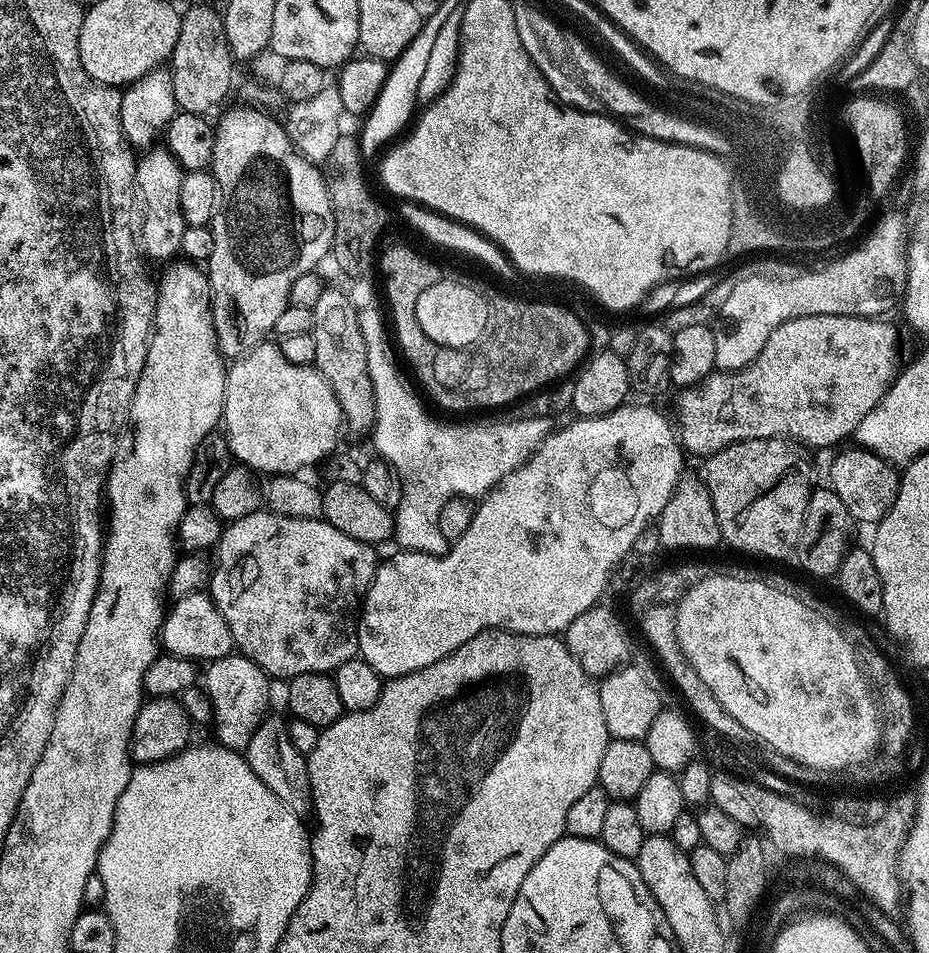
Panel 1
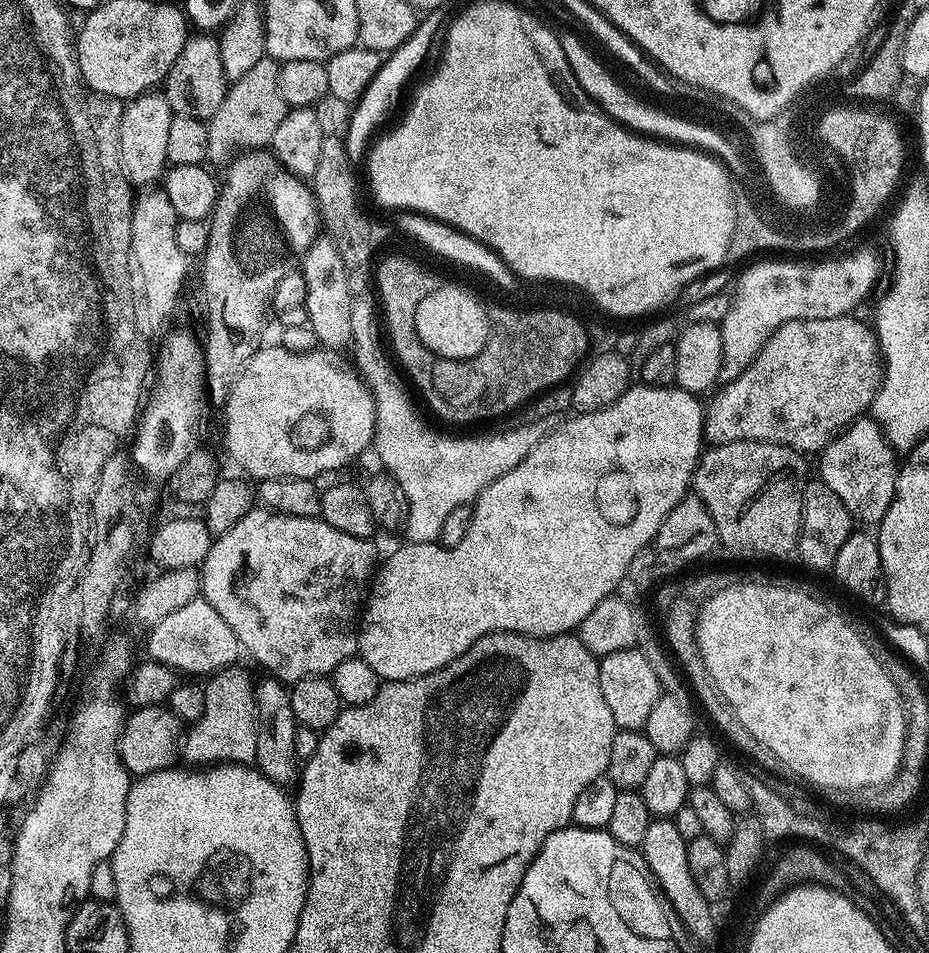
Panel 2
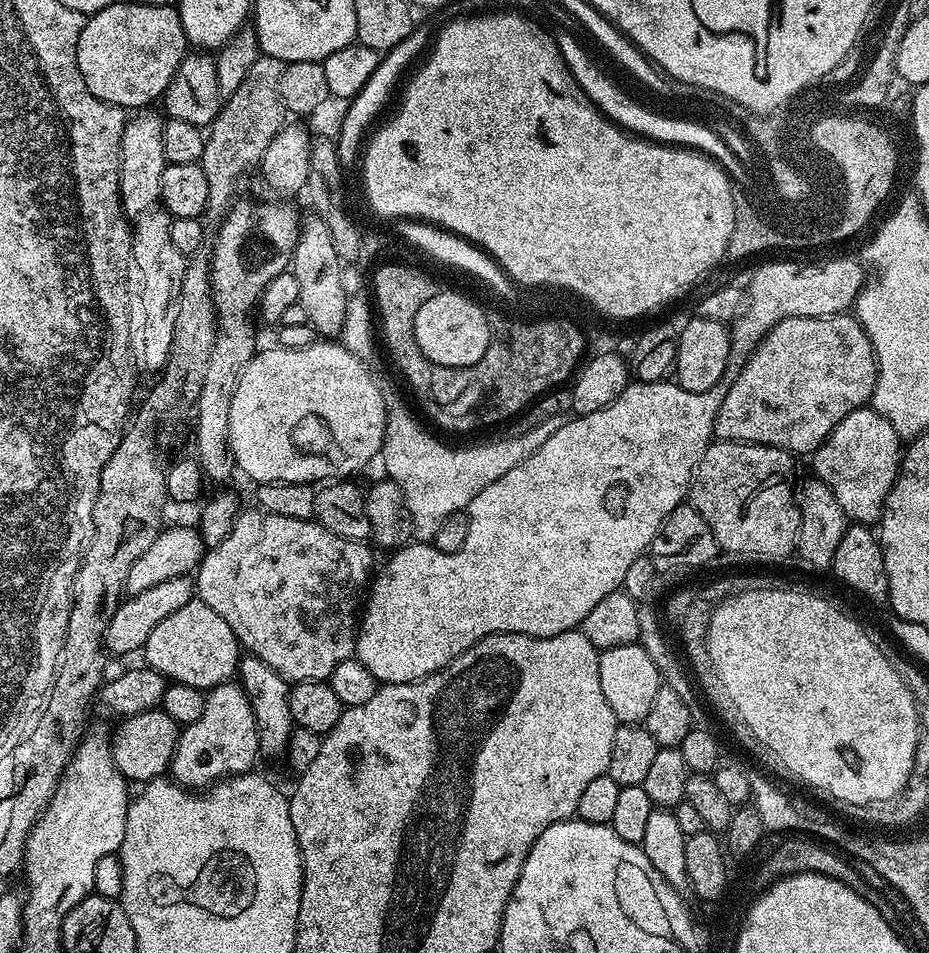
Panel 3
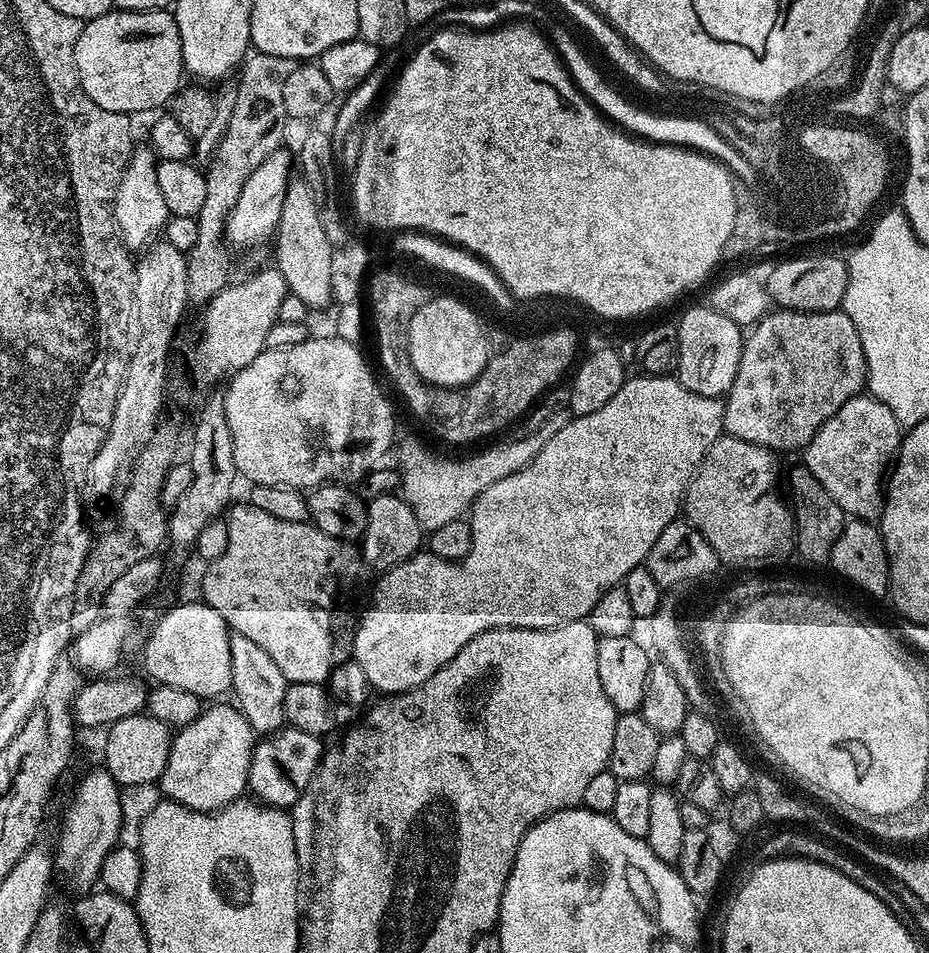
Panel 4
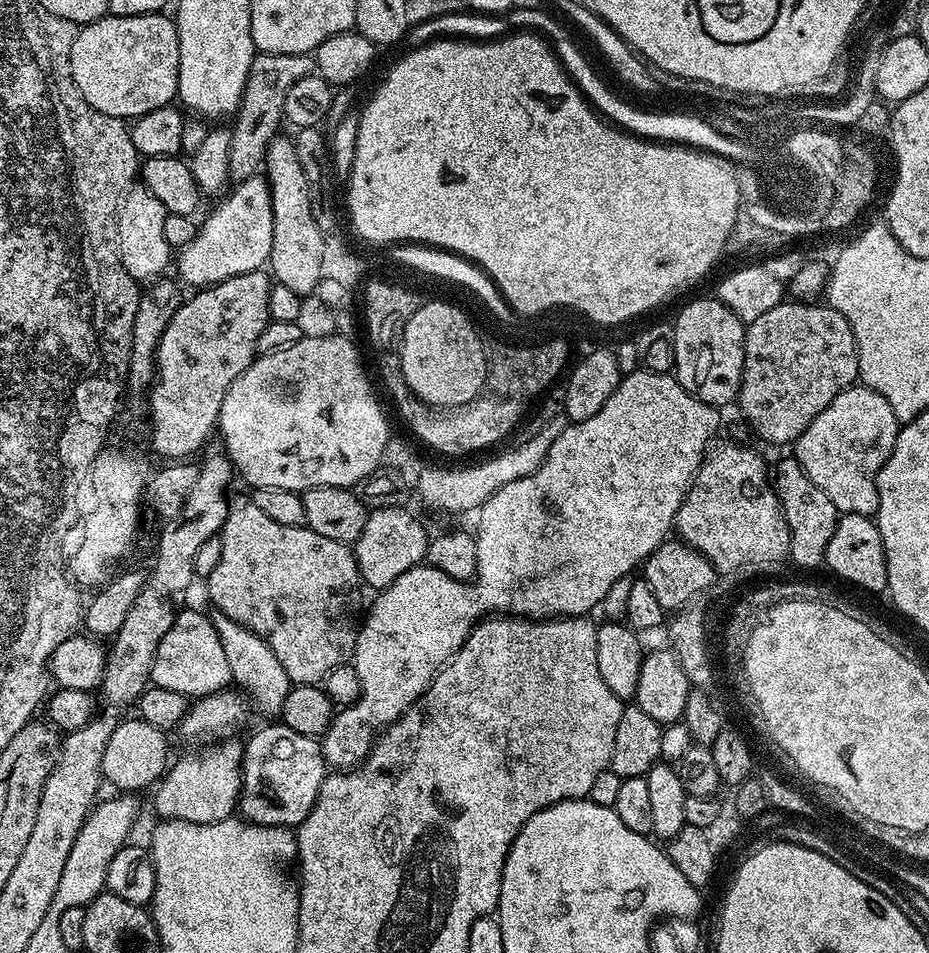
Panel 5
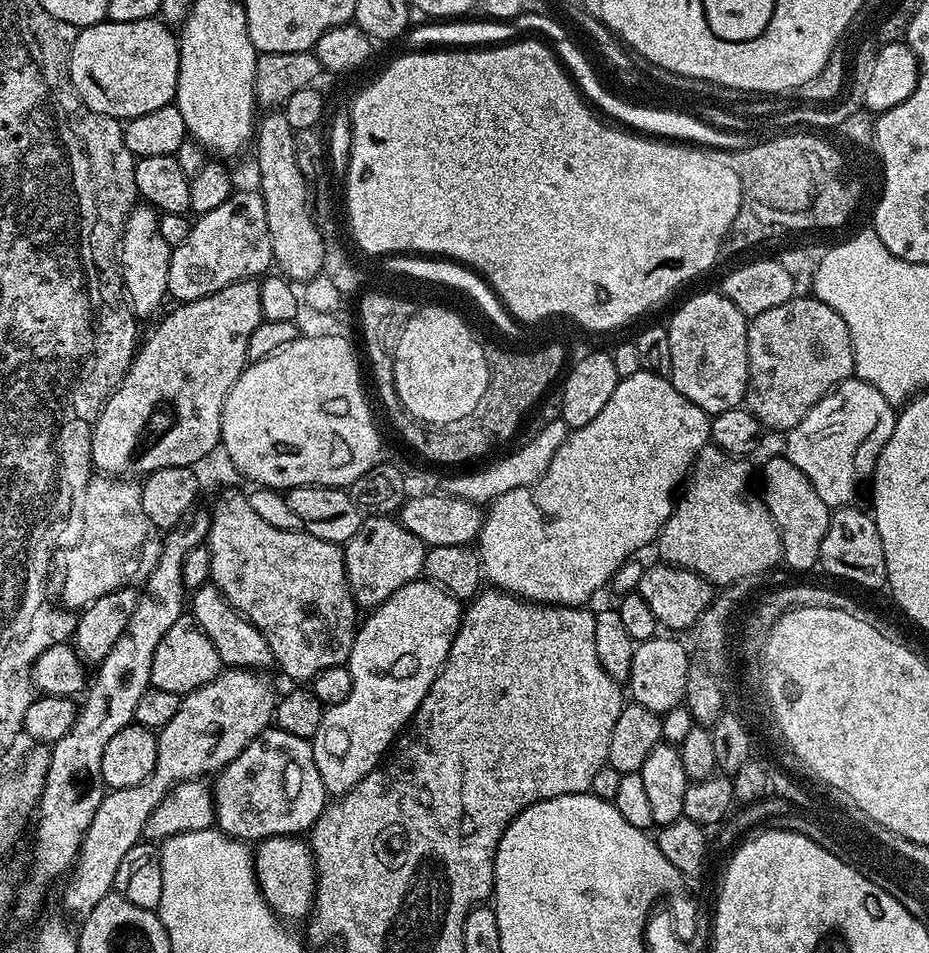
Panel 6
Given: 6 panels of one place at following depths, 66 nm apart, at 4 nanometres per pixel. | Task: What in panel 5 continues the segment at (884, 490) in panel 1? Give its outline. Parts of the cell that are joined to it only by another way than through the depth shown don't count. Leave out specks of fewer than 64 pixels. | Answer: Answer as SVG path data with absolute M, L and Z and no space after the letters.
M863 386L843 388L795 440L794 458L810 474L810 482L834 502L837 513L875 517L880 505L876 476L890 458L900 430L894 410L890 410L890 402L882 394Z

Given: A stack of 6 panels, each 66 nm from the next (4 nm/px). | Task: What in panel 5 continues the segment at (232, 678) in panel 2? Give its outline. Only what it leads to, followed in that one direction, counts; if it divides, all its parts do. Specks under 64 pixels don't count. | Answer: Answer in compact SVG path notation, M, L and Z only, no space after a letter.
M227 738L221 739L219 742L209 742L192 750L189 756L182 757L177 764L175 761L175 763L165 771L164 775L160 777L154 788L156 797L153 798L152 804L156 807L157 817L159 817L160 820L181 820L182 822L198 822L199 824L213 824L214 822L222 822L223 820L229 819L229 817L235 813L232 811L235 810L236 804L238 808L238 801L242 796L242 744L241 741L238 741L239 739L236 738Z

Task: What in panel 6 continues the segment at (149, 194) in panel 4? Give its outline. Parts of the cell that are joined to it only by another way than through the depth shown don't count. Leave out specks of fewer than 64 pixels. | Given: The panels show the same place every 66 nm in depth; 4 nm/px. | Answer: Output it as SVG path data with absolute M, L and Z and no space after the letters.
M137 203L132 213L126 218L118 245L118 267L120 278L124 282L126 299L132 315L137 318L152 316L160 308L160 303L168 296L168 275L172 247L162 238L160 229L161 213L151 204Z

